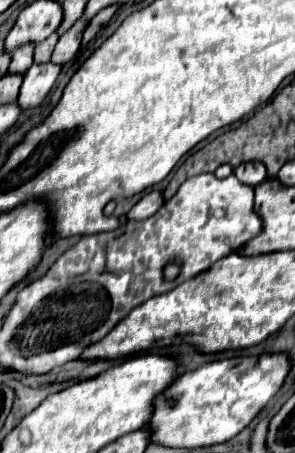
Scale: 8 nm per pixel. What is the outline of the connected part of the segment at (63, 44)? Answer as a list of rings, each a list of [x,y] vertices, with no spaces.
[[[80,18],[68,32],[64,32],[54,48],[54,54],[52,54],[52,62],[56,64],[66,64],[68,60],[74,58],[74,54],[78,52],[80,48],[80,40],[82,40],[82,32],[84,28],[88,26],[88,18]]]

